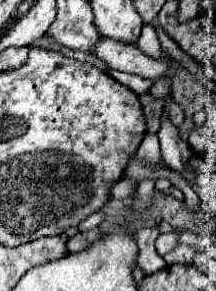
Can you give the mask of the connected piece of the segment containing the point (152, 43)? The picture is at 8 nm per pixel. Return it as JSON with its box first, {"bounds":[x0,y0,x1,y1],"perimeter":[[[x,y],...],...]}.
{"bounds":[138,25,160,55],"perimeter":[[[144,25],[144,27],[142,27],[142,35],[140,35],[140,39],[138,39],[138,47],[140,47],[144,53],[148,53],[148,55],[152,55],[154,51],[156,51],[156,53],[160,51],[160,41],[158,41],[156,33],[152,31],[152,25]]]}

